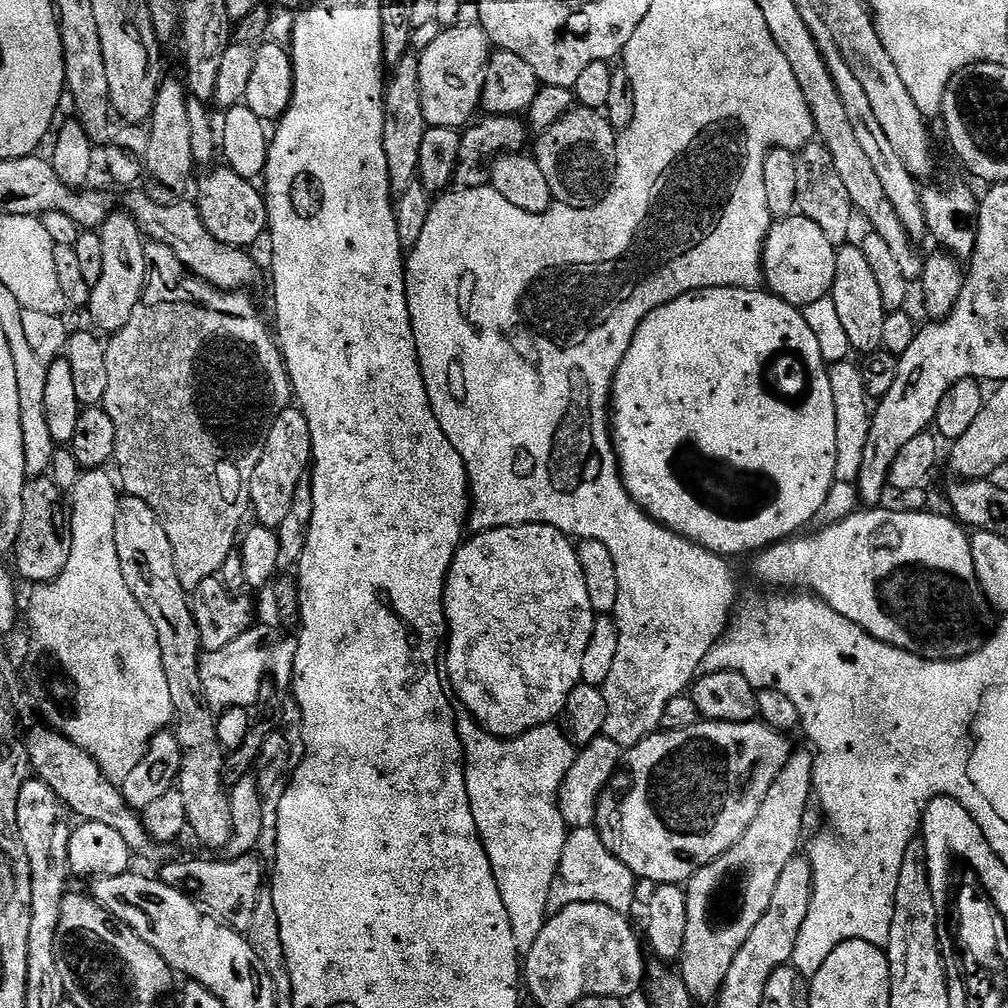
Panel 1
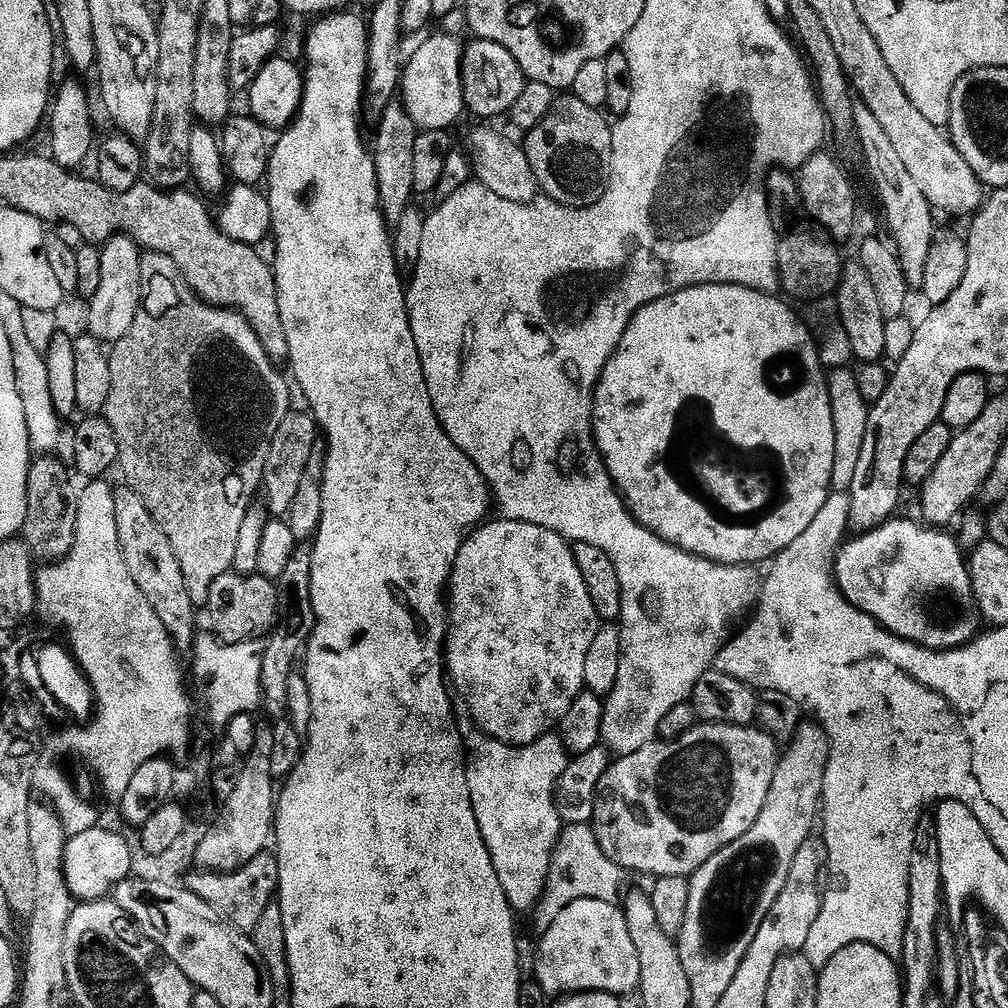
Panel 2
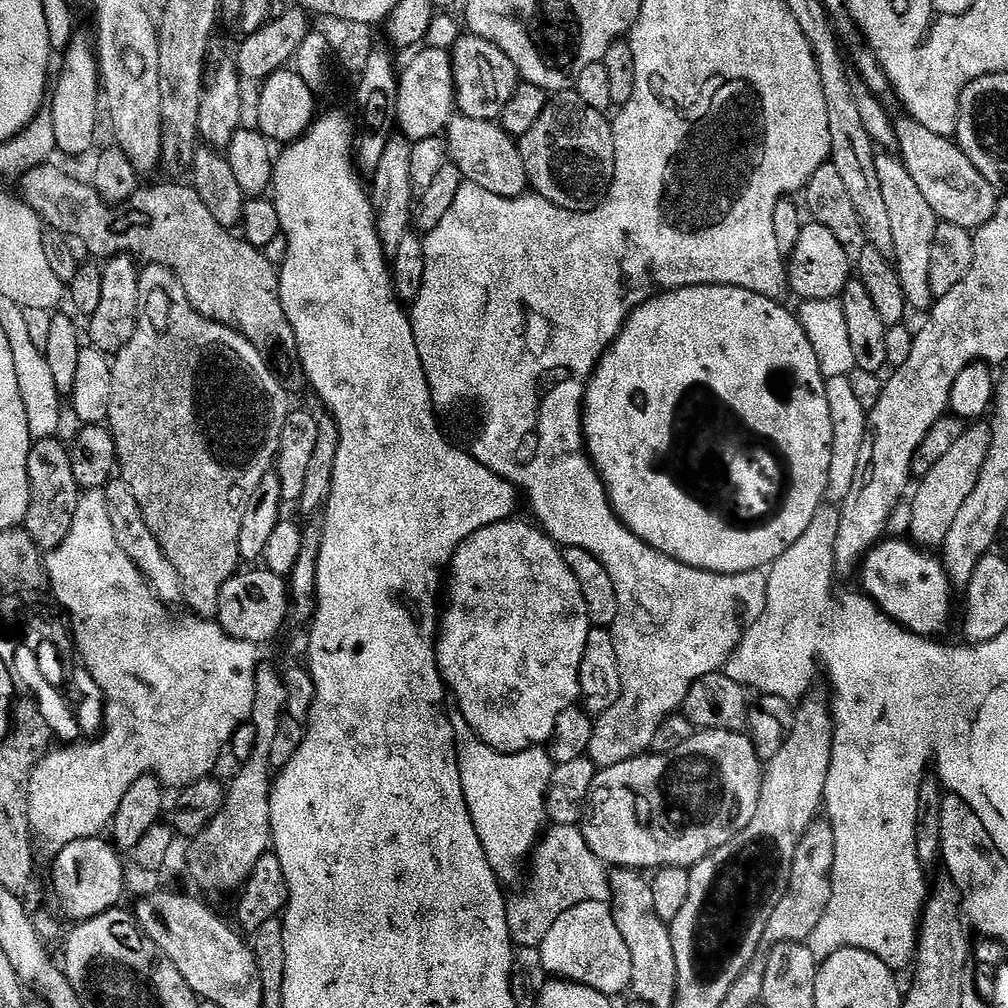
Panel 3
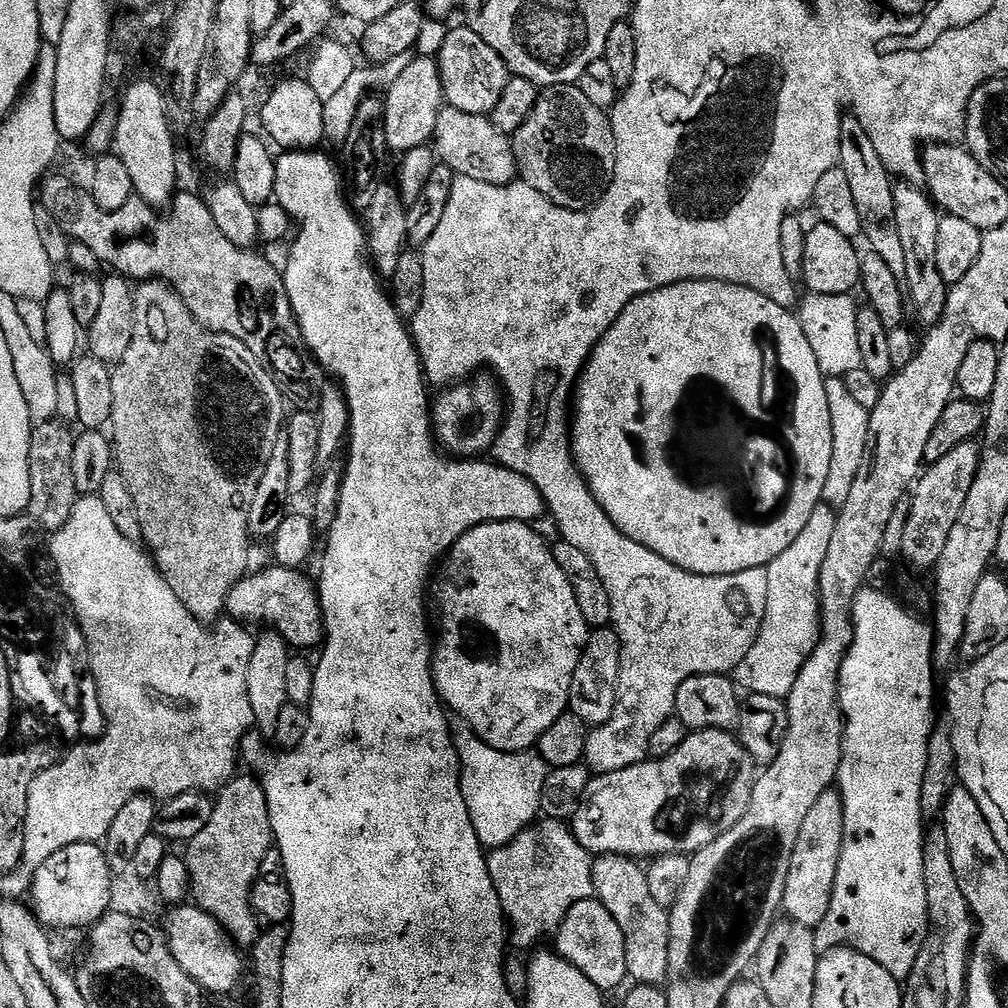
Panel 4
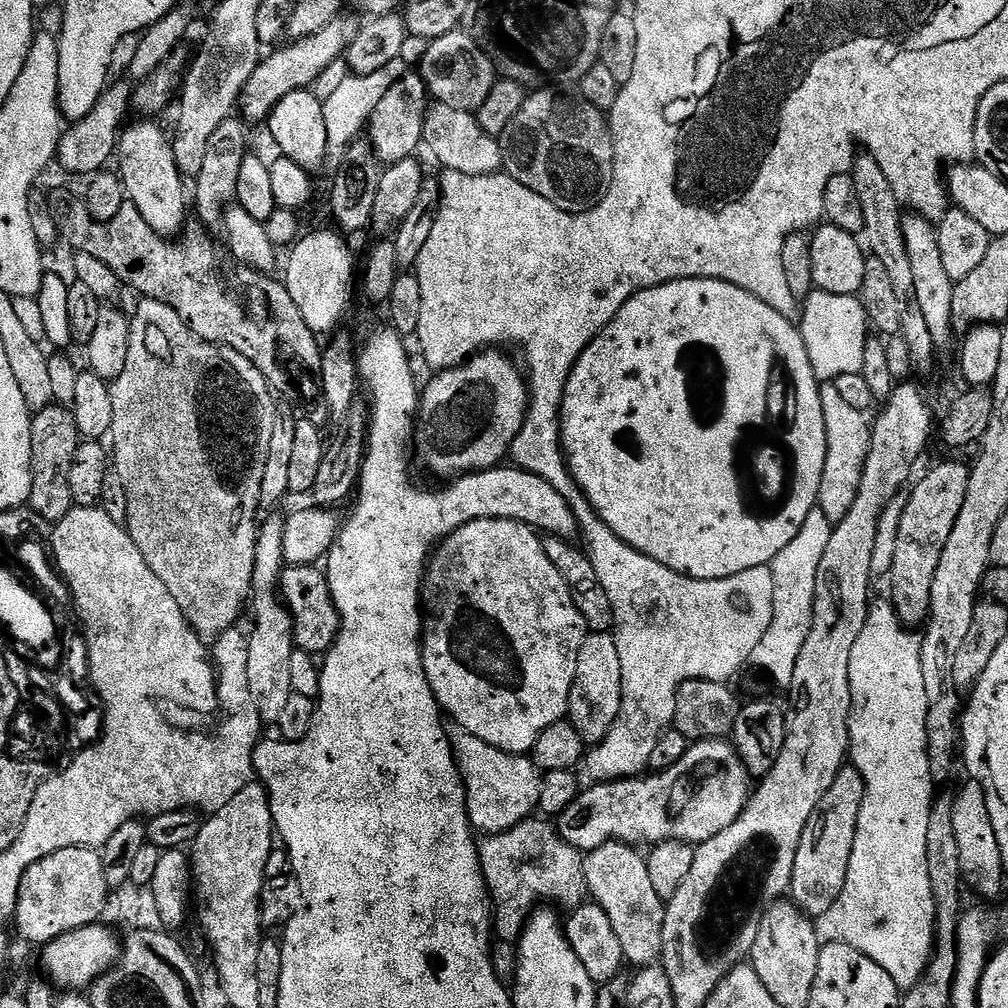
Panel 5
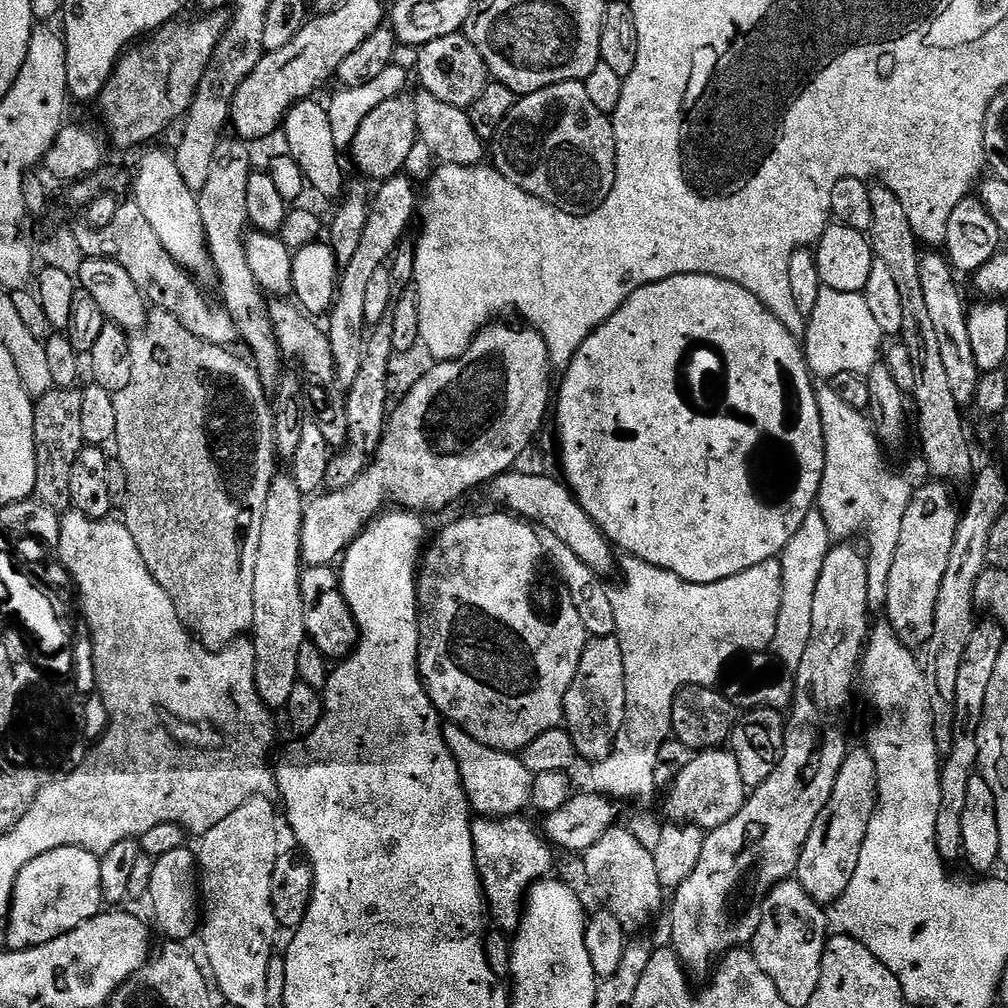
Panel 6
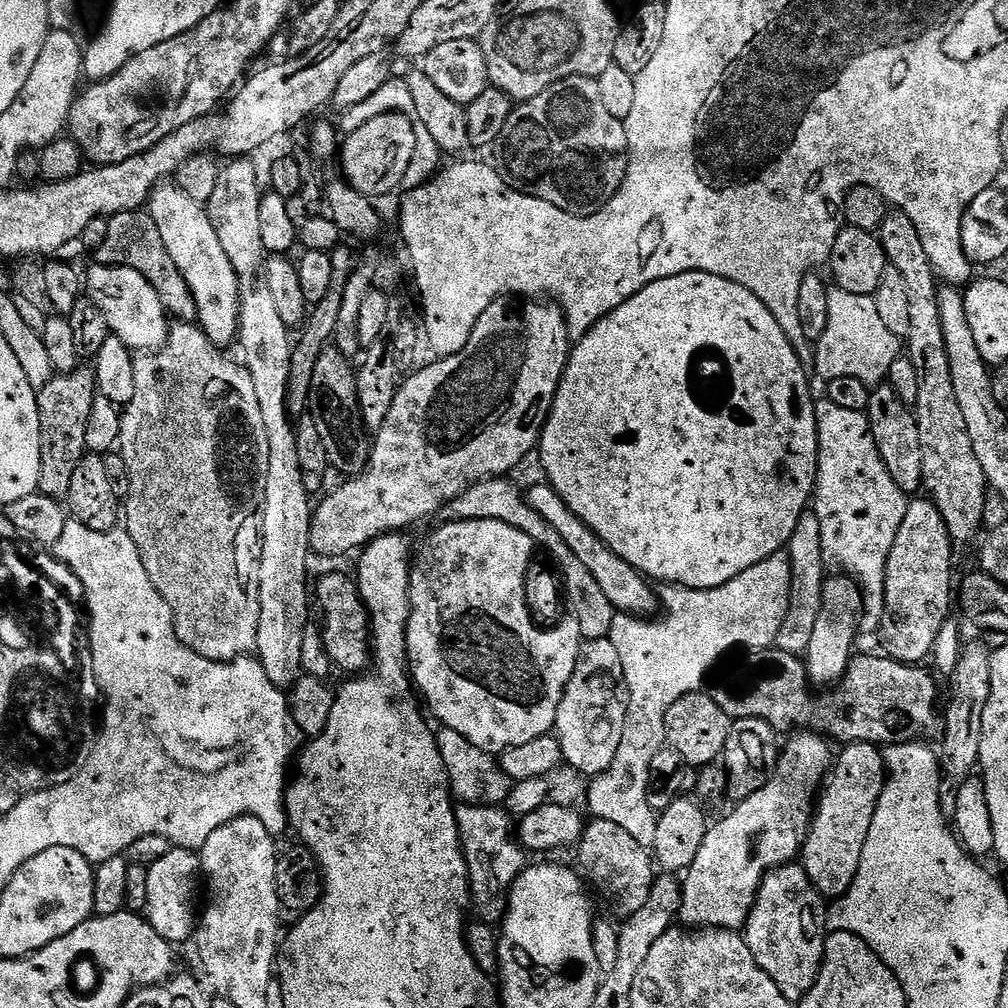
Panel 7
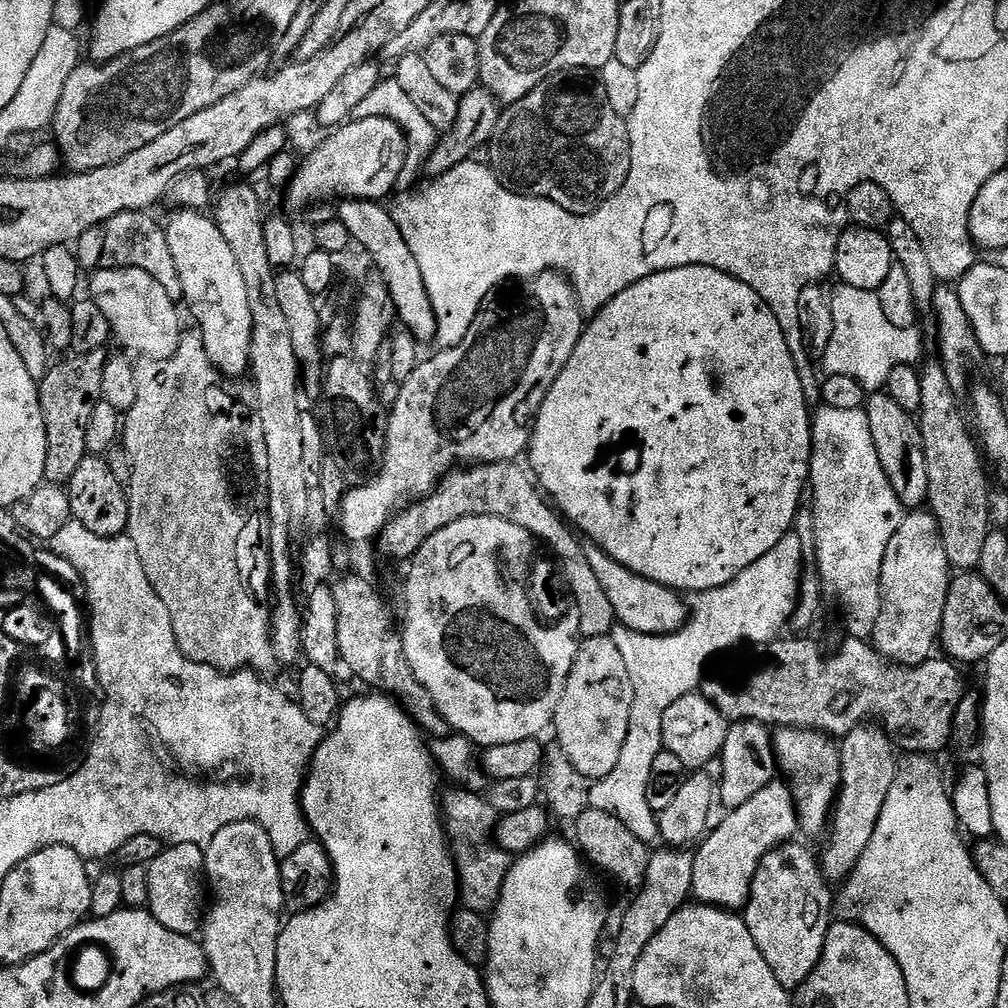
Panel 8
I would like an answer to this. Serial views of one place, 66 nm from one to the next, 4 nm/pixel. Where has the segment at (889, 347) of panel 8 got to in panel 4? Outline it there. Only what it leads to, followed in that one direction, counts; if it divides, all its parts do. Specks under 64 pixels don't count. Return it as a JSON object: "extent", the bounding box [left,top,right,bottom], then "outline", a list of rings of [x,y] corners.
{"extent":[798,292,862,378],"outline":[[[808,292],[799,301],[798,315],[800,325],[806,334],[806,339],[810,342],[810,347],[814,349],[814,358],[818,358],[818,366],[826,378],[843,378],[852,370],[858,370],[862,362],[862,350],[858,347],[858,320],[856,313],[858,304],[852,301],[851,295],[835,296],[834,294],[814,294]]]}

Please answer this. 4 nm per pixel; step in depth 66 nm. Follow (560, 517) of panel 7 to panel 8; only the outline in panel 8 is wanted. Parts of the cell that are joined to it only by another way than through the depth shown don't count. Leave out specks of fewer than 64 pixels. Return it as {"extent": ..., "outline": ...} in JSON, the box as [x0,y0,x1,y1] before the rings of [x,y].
{"extent":[583,543,690,636],"outline":[[[585,543],[583,549],[590,562],[590,570],[594,570],[594,575],[598,577],[598,583],[602,585],[606,599],[609,600],[610,606],[614,606],[619,627],[647,636],[669,636],[684,627],[690,612],[687,605],[680,601],[683,599],[671,588],[662,586],[658,582],[650,582],[626,570],[626,566],[614,562],[614,558],[610,558],[596,544]]]}

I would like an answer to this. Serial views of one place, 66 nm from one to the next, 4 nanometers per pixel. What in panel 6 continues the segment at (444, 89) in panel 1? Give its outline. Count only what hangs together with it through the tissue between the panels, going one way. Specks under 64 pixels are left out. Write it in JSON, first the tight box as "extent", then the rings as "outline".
{"extent":[350,94,417,182],"outline":[[[401,94],[370,111],[368,117],[358,127],[356,136],[352,138],[350,154],[353,162],[360,167],[361,177],[369,181],[383,182],[404,172],[406,158],[417,141],[415,99],[411,95]]]}

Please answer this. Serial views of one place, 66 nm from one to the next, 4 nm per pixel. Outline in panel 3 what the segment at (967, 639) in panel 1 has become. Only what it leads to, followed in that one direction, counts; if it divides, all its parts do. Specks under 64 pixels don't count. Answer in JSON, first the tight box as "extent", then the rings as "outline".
{"extent":[858,538,954,638],"outline":[[[885,538],[880,541],[876,547],[871,548],[867,556],[862,561],[862,567],[859,569],[858,576],[864,579],[864,588],[862,588],[863,595],[869,596],[871,600],[881,608],[884,613],[892,620],[896,620],[903,628],[907,628],[908,631],[914,633],[915,636],[927,636],[929,638],[939,637],[939,632],[944,632],[948,628],[948,623],[952,620],[952,592],[954,593],[954,586],[948,580],[948,575],[944,569],[943,563],[939,559],[936,560],[931,551],[925,550],[904,538]]]}

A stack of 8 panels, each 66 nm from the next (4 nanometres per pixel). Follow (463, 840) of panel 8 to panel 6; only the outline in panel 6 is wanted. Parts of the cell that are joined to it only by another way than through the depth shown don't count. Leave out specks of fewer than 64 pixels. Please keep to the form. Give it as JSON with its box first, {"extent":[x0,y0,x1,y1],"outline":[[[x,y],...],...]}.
{"extent":[472,814,557,934],"outline":[[[517,814],[472,820],[474,862],[484,887],[486,912],[491,919],[492,916],[496,919],[495,927],[508,934],[515,933],[520,926],[528,889],[539,880],[553,875],[552,863],[557,856],[552,845],[544,839],[541,829],[537,825],[535,828],[526,817]]]}

